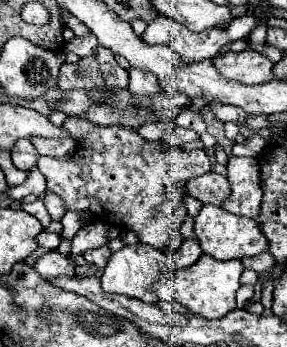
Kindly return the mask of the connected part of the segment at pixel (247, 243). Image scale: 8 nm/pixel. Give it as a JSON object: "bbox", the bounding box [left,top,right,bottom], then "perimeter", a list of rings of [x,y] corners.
{"bbox":[194,204,268,260],"perimeter":[[[212,204],[202,206],[200,214],[194,218],[194,230],[198,234],[202,252],[216,260],[232,260],[232,258],[240,260],[244,256],[258,256],[262,252],[268,252],[268,240],[262,234],[256,220],[230,214],[220,206],[212,206]]]}

